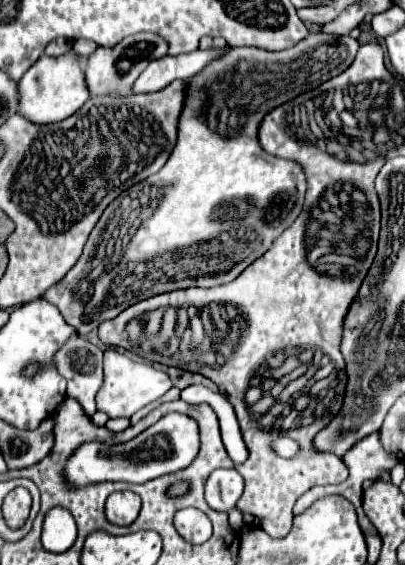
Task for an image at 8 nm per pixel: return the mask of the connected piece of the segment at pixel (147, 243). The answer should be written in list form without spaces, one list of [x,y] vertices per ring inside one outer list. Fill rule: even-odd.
[[[316,31],[308,33],[292,49],[278,53],[260,47],[236,47],[232,53],[226,53],[220,61],[206,65],[192,77],[196,85],[192,85],[188,105],[184,105],[184,113],[180,115],[178,143],[166,165],[148,177],[148,185],[156,185],[156,189],[160,189],[160,205],[156,205],[156,213],[152,213],[152,217],[148,217],[148,221],[136,229],[136,237],[132,237],[132,245],[128,245],[124,261],[120,261],[120,277],[116,277],[116,285],[112,285],[114,301],[100,301],[100,305],[92,309],[92,329],[106,319],[114,319],[136,301],[148,299],[162,291],[230,283],[272,247],[272,243],[296,221],[302,211],[306,175],[296,161],[268,155],[262,149],[258,141],[260,123],[272,111],[272,107],[276,109],[300,93],[310,91],[346,71],[352,65],[356,51],[358,41],[350,35]],[[240,61],[250,63],[250,67],[240,71]]]

